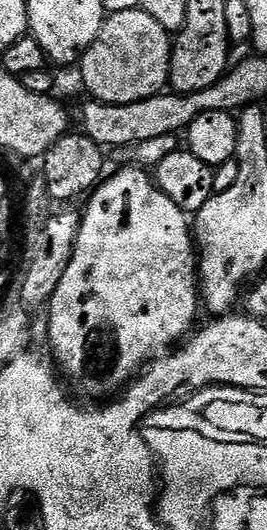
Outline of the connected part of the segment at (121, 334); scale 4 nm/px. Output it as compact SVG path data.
M120 169L112 178L110 177L101 180L87 198L88 206L84 205L82 209L80 230L77 233L76 246L73 247L73 257L70 259L69 266L66 267L62 281L58 283L57 290L46 305L48 341L52 344L51 356L59 372L65 378L68 376L82 392L89 393L92 397L104 397L100 399L108 399L119 394L121 390L132 384L134 378L145 366L155 361L157 357L167 354L173 347L179 346L193 332L197 324L195 323L196 308L199 310L202 305L202 298L198 292L198 253L194 248L194 233L190 228L189 214L176 206L174 199L166 196L156 186L155 180L149 174L147 177L140 169Z

